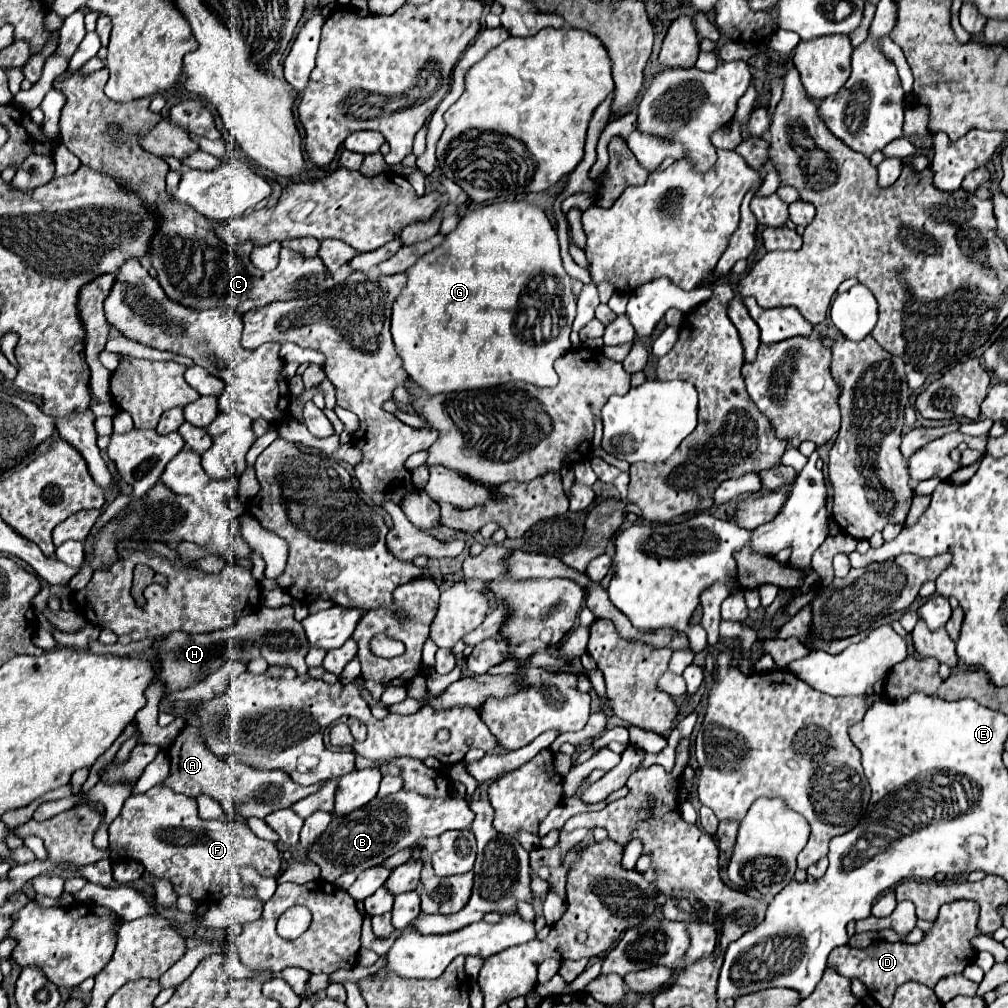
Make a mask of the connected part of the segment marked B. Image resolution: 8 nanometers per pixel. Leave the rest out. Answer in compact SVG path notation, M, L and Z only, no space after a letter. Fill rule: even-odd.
M397 792L397 794L389 794L385 798L373 798L369 804L365 804L363 808L343 816L343 818L333 818L331 826L327 828L327 832L321 836L321 840L309 850L309 860L315 862L321 868L321 878L327 882L335 882L341 874L355 870L357 874L373 868L377 864L381 864L385 858L393 856L399 850L411 848L419 838L433 838L433 836L441 836L447 830L469 830L473 824L475 814L471 812L471 808L467 806L467 802L463 798L425 798L417 792Z

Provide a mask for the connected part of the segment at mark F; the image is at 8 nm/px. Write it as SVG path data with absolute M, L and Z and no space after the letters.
M153 786L143 794L133 794L125 800L121 814L109 824L109 846L113 850L113 860L117 858L133 858L145 866L151 874L159 878L169 878L179 896L191 896L197 904L211 904L211 898L217 900L217 894L225 894L227 890L239 892L241 896L253 896L255 890L241 882L239 870L243 866L255 868L261 876L277 876L281 868L281 858L275 842L263 840L251 832L245 822L229 822L229 820L203 820L197 814L197 802L185 794L177 794L167 786Z

